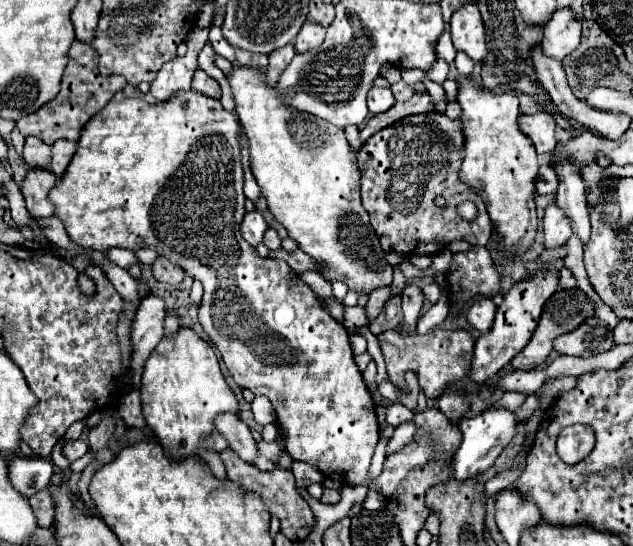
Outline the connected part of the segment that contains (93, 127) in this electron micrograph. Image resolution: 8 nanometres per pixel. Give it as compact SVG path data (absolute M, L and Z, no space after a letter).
M193 89L189 91L177 91L171 99L161 101L157 105L149 105L143 99L137 97L125 97L119 103L115 99L111 99L103 111L99 111L89 123L87 127L83 127L83 135L77 143L77 153L71 161L71 167L67 167L63 179L57 183L55 189L51 189L51 201L55 203L55 215L65 223L65 229L71 237L73 243L81 245L81 247L89 247L89 249L97 249L97 251L107 251L109 247L121 247L121 249L143 249L149 247L153 251L157 251L159 255L167 257L171 263L177 263L185 275L197 279L203 283L203 301L199 305L199 323L205 331L205 335L213 341L213 345L219 349L223 363L229 371L229 375L233 377L233 381L239 387L247 387L249 391L253 391L255 395L265 395L275 409L277 415L277 427L279 433L283 437L285 443L285 451L289 453L289 457L293 461L303 461L309 463L313 467L317 467L325 477L335 479L343 485L365 485L369 489L379 491L385 499L389 499L397 487L401 485L401 481L407 477L409 471L413 469L421 469L425 465L431 463L431 457L435 455L435 445L431 435L425 429L417 429L417 433L413 435L413 439L405 445L405 449L401 449L399 453L391 453L387 455L385 463L383 463L383 471L379 477L371 477L369 473L369 465L371 465L371 457L375 451L375 445L379 441L379 423L377 423L377 413L375 413L375 405L373 405L373 397L361 377L359 367L353 361L353 353L349 347L349 333L343 327L343 323L339 323L337 319L333 319L327 311L327 307L323 305L323 301L311 291L311 287L307 283L301 281L301 277L285 263L279 259L271 259L271 257L259 257L255 247L251 247L243 235L241 235L241 221L245 217L245 195L243 195L243 165L241 165L241 147L239 147L239 121L235 119L235 115L227 109L223 109L219 99L207 97L203 93L197 93Z

